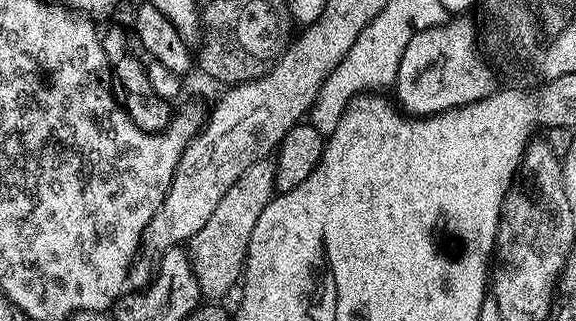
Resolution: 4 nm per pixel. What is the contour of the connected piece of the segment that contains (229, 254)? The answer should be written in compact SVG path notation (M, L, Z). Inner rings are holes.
M266 159L251 163L235 184L227 190L227 195L219 199L211 219L203 223L200 231L195 231L193 238L187 242L189 262L195 279L201 288L202 298L217 303L225 297L242 280L245 272L245 256L251 243L251 231L255 231L255 222L263 215L263 207L271 203L275 196L275 164Z

